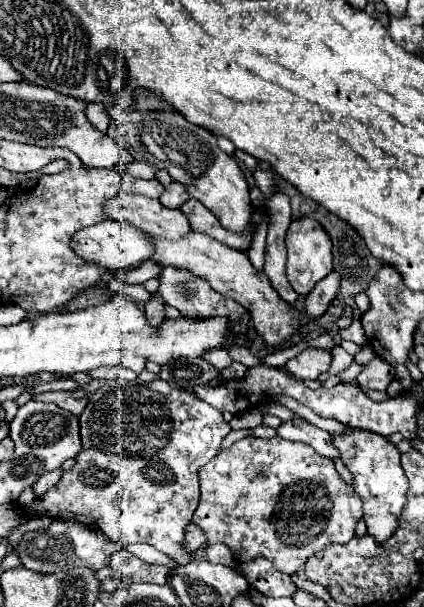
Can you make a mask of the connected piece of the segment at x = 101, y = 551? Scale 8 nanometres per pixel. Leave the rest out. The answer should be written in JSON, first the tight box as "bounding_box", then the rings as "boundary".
{"bounding_box":[17,520,121,572],"boundary":[[[53,520],[49,528],[27,532],[17,548],[21,564],[37,572],[69,570],[75,566],[91,566],[93,570],[99,570],[109,566],[109,558],[115,550],[121,550],[121,544],[111,542],[103,532],[95,528],[73,520]]]}

